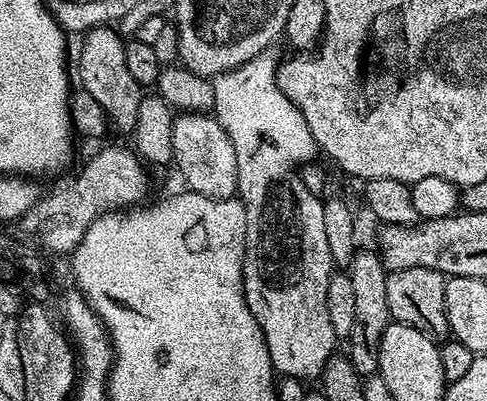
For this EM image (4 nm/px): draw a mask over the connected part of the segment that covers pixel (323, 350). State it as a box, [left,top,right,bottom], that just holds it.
[213,52,337,380]

